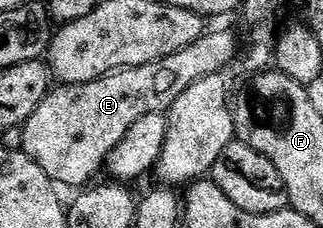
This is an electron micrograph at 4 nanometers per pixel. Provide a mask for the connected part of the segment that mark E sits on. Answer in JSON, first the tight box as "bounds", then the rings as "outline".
{"bounds":[21,31,231,189],"outline":[[[215,31],[212,33],[205,33],[193,45],[189,45],[185,49],[181,49],[177,53],[173,53],[164,59],[153,61],[149,65],[141,65],[140,67],[124,67],[122,71],[113,71],[110,75],[102,75],[99,79],[94,79],[88,83],[68,83],[66,85],[56,86],[54,89],[48,91],[47,96],[41,101],[41,105],[37,105],[35,112],[28,117],[26,123],[23,124],[21,130],[23,133],[22,150],[26,151],[28,155],[34,159],[37,165],[41,165],[41,169],[49,176],[56,184],[62,185],[64,183],[67,187],[79,187],[75,189],[83,189],[92,182],[91,178],[98,173],[99,170],[104,170],[105,164],[110,160],[113,149],[117,149],[117,145],[125,137],[125,133],[129,133],[129,129],[141,117],[145,117],[149,113],[163,113],[173,105],[179,94],[189,89],[195,82],[207,75],[214,75],[216,72],[222,72],[226,63],[231,59],[231,35],[227,31]]]}

